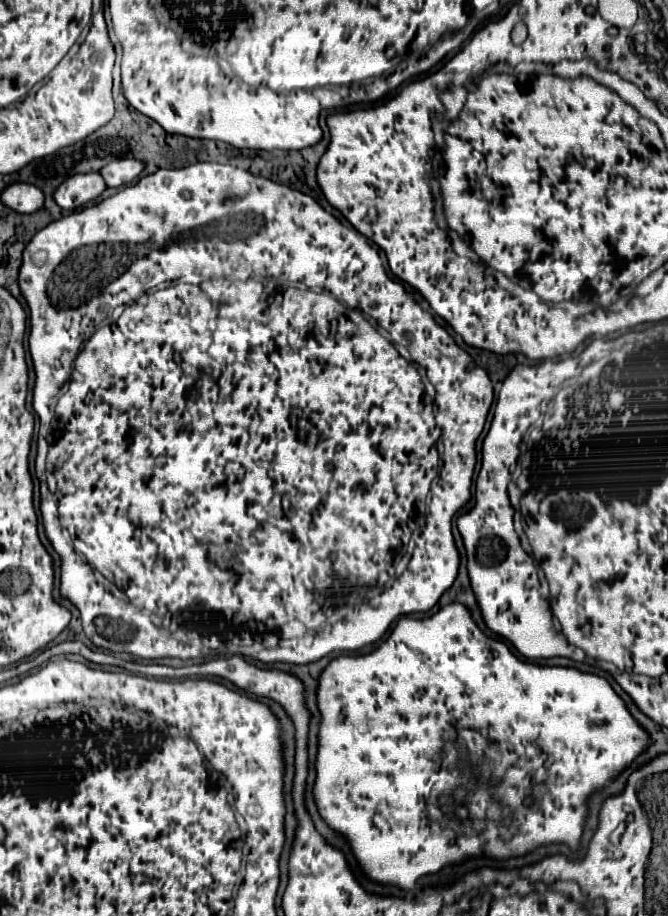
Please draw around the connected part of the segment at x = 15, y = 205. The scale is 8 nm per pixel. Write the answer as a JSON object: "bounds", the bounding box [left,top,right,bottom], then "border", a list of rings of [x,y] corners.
{"bounds":[1,183,43,213],"border":[[[13,183],[1,191],[1,201],[17,213],[33,213],[43,205],[43,193],[29,183]]]}

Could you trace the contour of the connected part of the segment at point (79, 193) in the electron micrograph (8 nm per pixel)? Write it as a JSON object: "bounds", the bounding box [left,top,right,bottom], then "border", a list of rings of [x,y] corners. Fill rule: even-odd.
{"bounds":[53,173,105,209],"border":[[[83,173],[67,177],[55,191],[53,201],[61,209],[77,209],[97,199],[105,191],[105,181],[99,173]]]}

